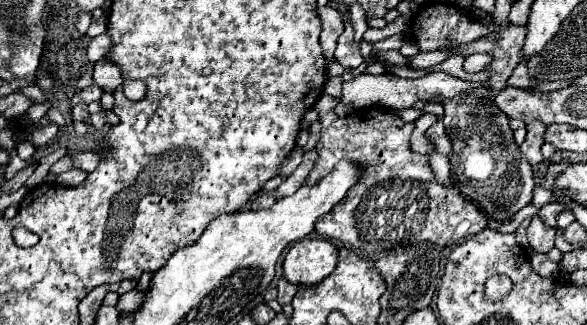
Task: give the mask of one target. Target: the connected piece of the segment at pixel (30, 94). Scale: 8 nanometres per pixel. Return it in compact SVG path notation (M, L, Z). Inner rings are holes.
M36 85L24 87L18 91L28 98L32 99L35 103L43 103L46 100L44 92Z

